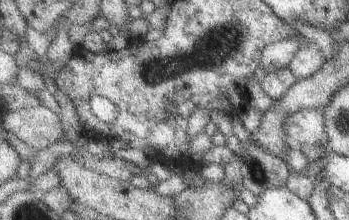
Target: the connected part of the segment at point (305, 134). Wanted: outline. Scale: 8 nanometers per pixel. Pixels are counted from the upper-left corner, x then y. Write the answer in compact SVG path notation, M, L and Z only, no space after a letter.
M306 108L292 114L287 123L290 137L297 145L329 147L330 134L325 113L318 108Z

